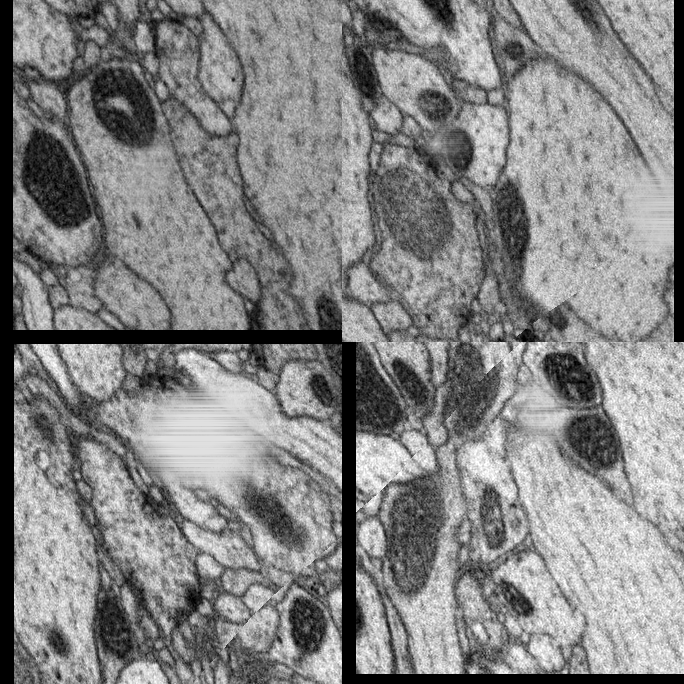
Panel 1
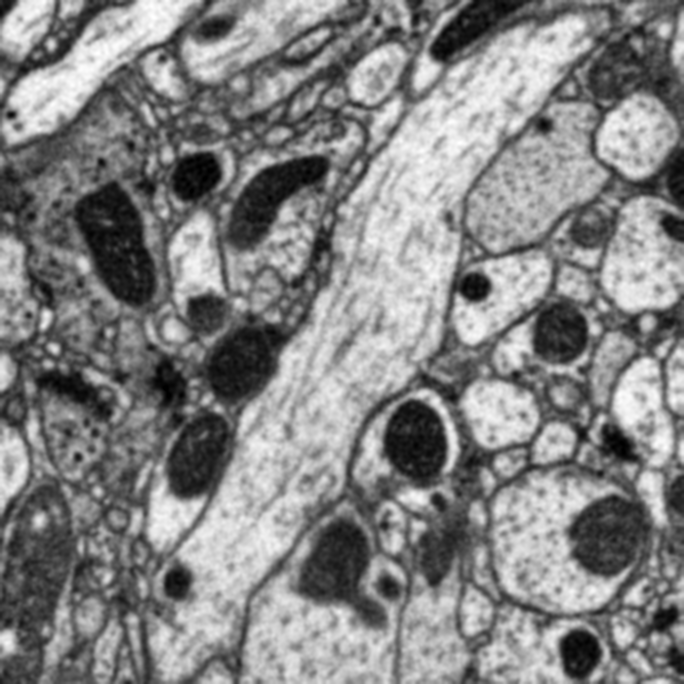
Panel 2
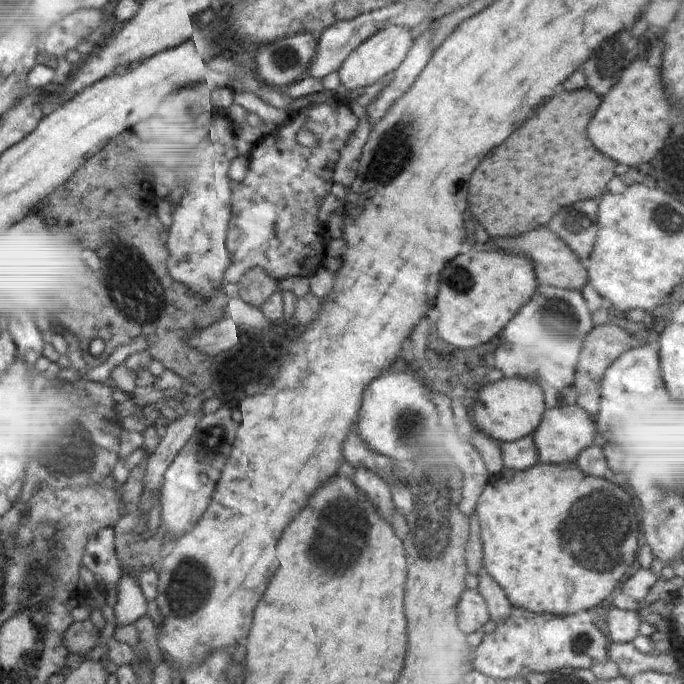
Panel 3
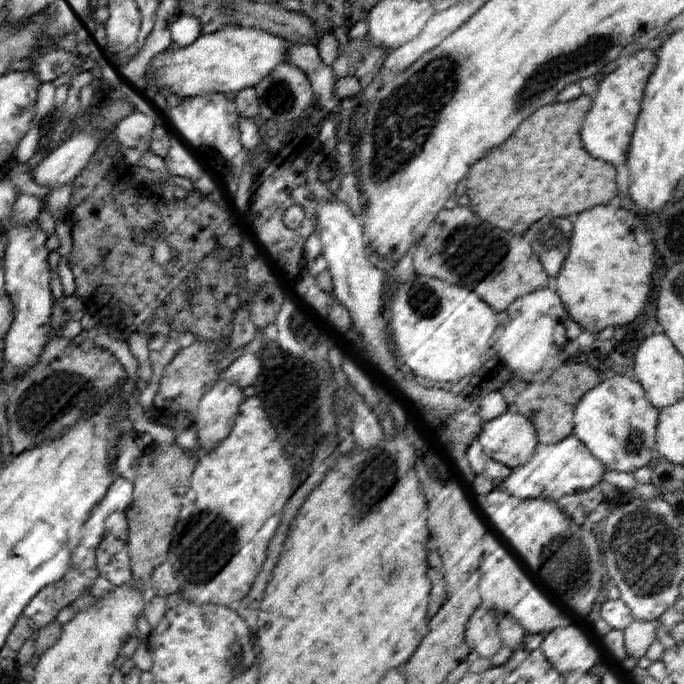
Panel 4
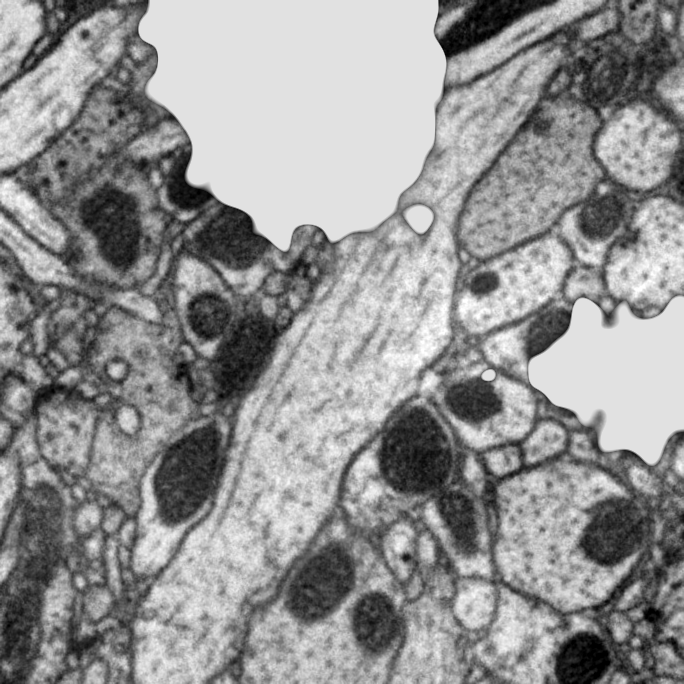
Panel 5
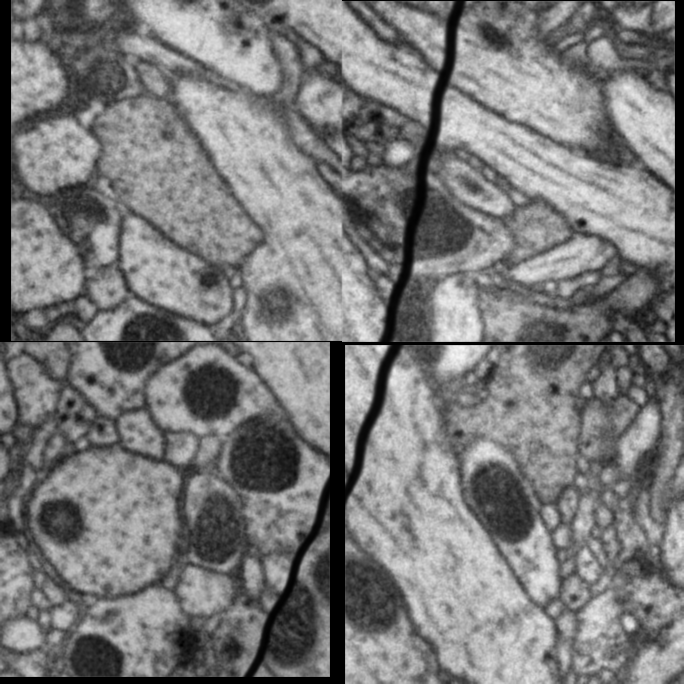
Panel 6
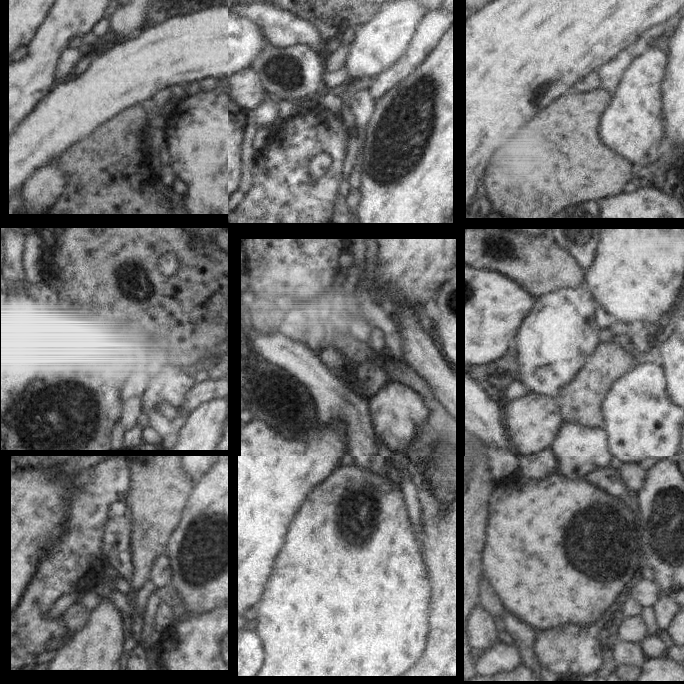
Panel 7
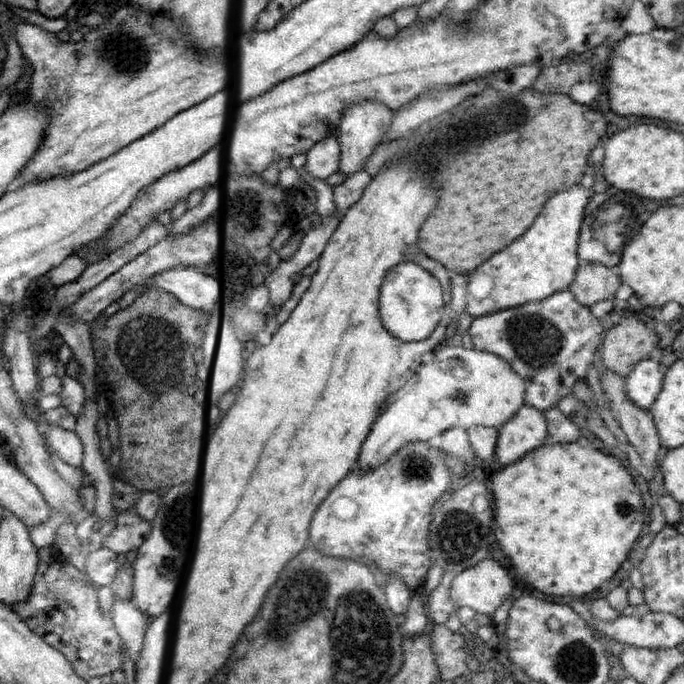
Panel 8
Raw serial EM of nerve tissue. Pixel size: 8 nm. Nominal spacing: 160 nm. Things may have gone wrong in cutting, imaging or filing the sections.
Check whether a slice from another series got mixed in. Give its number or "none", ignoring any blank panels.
1

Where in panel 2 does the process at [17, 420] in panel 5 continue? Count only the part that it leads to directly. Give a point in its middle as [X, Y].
[3, 372]

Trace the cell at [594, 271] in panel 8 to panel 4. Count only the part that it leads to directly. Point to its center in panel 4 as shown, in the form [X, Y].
[458, 248]

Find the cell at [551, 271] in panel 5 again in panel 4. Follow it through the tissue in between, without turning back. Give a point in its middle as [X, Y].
[444, 331]

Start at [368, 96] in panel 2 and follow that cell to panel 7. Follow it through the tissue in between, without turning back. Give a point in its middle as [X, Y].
[378, 45]

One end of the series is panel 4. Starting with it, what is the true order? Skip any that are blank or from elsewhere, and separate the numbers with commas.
4, 7, 3, 2, 5, 6, 8

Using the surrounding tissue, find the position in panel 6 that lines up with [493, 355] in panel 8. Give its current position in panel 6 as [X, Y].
[175, 350]

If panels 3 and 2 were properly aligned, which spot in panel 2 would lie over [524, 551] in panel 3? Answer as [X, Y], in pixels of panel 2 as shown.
[526, 561]

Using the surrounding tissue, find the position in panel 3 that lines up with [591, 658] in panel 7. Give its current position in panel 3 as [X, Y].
[581, 652]

